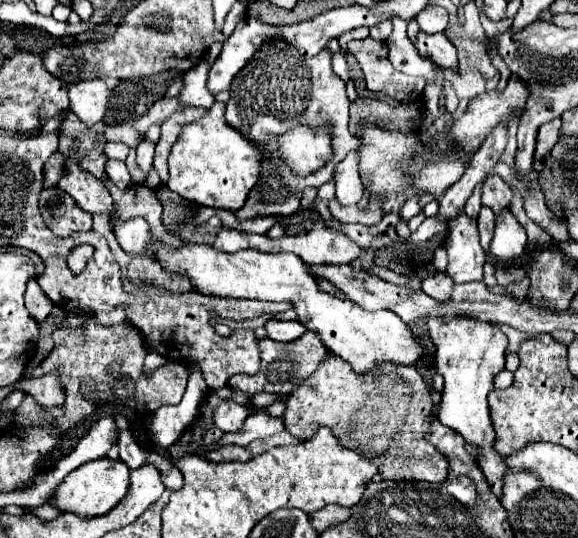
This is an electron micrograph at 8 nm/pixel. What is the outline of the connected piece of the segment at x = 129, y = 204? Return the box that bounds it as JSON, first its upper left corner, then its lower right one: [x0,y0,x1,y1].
[106,181,182,249]

